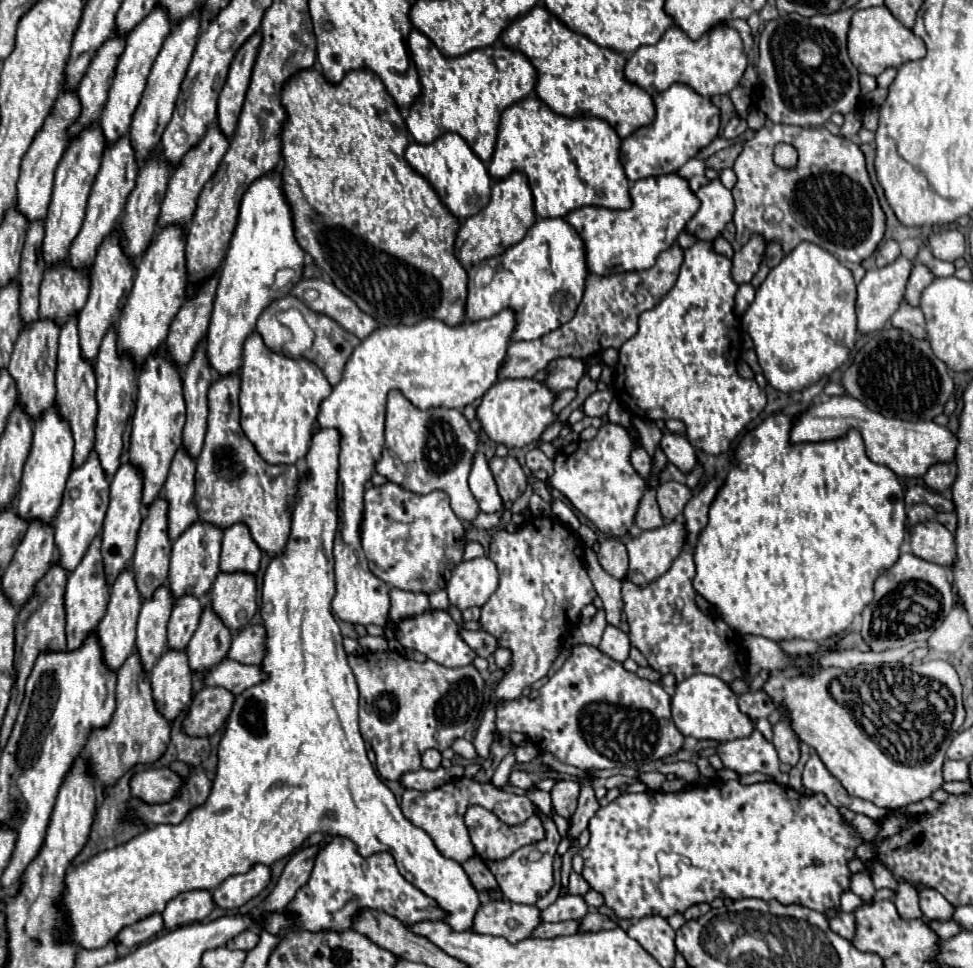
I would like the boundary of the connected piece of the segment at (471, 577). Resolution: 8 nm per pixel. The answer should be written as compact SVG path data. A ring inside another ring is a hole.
M489 557L461 561L447 583L449 603L461 611L473 605L481 607L493 595L497 583L497 567Z

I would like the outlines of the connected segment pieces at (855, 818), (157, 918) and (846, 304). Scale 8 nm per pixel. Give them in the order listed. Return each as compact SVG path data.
M841 807L841 813L843 813L843 817L845 817L849 823L853 823L853 825L857 827L857 831L859 831L859 835L861 835L863 841L873 841L875 835L879 833L879 823L877 823L877 821L873 821L873 819L865 817L865 815L851 813L851 811L845 809L845 807Z
M153 913L153 915L145 917L145 919L135 921L133 925L123 927L121 933L119 933L115 939L117 939L119 945L131 949L131 947L137 947L137 945L149 941L149 939L155 937L157 933L161 933L163 927L165 927L165 925L163 925L161 913Z
M801 241L791 253L781 259L779 265L769 271L759 291L755 293L755 301L743 315L743 327L755 343L759 365L769 385L779 391L799 391L815 383L817 379L831 375L849 359L857 335L853 275L829 251L821 249L815 243Z

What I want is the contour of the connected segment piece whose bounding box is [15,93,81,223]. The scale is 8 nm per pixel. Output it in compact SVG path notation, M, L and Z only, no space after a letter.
M59 95L55 105L57 107L57 119L45 119L41 131L37 133L33 145L29 147L29 151L25 153L23 161L21 161L21 175L19 175L19 181L17 181L17 211L29 221L43 221L45 215L47 215L47 207L49 207L49 201L51 201L51 189L53 189L53 175L55 175L55 169L61 161L61 155L65 153L67 145L69 145L69 135L67 135L67 129L69 129L69 123L73 123L73 119L77 119L81 107L79 107L79 99L77 95Z

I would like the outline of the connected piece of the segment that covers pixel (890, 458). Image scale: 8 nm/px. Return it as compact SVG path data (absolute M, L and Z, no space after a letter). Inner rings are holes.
M847 395L831 397L829 401L811 405L805 413L801 413L791 429L791 441L813 443L813 441L837 439L837 437L843 437L847 429L857 429L861 433L865 449L867 449L867 457L873 463L889 467L899 477L917 479L917 477L923 477L929 467L937 463L951 463L955 459L957 435L951 433L947 427L941 427L935 421L909 423L901 419L889 419L875 411L869 411L863 403L857 403L857 399L849 399Z

